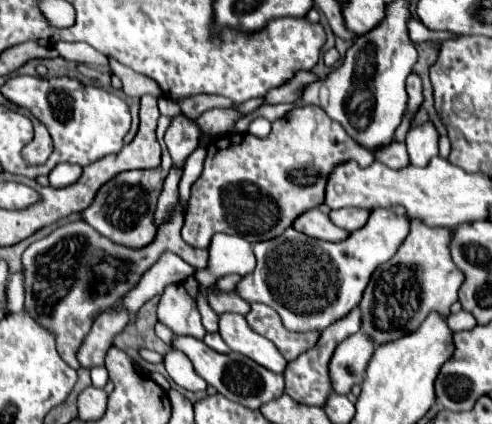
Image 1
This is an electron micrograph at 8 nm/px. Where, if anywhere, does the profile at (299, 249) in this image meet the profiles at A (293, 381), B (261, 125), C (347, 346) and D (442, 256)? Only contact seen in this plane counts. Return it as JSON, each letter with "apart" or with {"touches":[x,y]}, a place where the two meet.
{"A":{"touches":[340,319]},"B":"apart","C":"apart","D":{"touches":[385,261]}}

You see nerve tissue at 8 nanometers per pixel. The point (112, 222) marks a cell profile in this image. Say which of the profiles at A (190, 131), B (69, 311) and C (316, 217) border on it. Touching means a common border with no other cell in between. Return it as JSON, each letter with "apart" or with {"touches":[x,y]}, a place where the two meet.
{"A":{"touches":[165,143]},"B":{"touches":[112,240]},"C":"apart"}

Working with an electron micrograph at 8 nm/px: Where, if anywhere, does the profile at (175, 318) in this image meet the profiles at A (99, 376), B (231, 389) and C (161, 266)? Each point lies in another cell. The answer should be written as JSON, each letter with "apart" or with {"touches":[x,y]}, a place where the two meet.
{"A":"apart","B":{"touches":[189,335]},"C":{"touches":[170,284]}}

